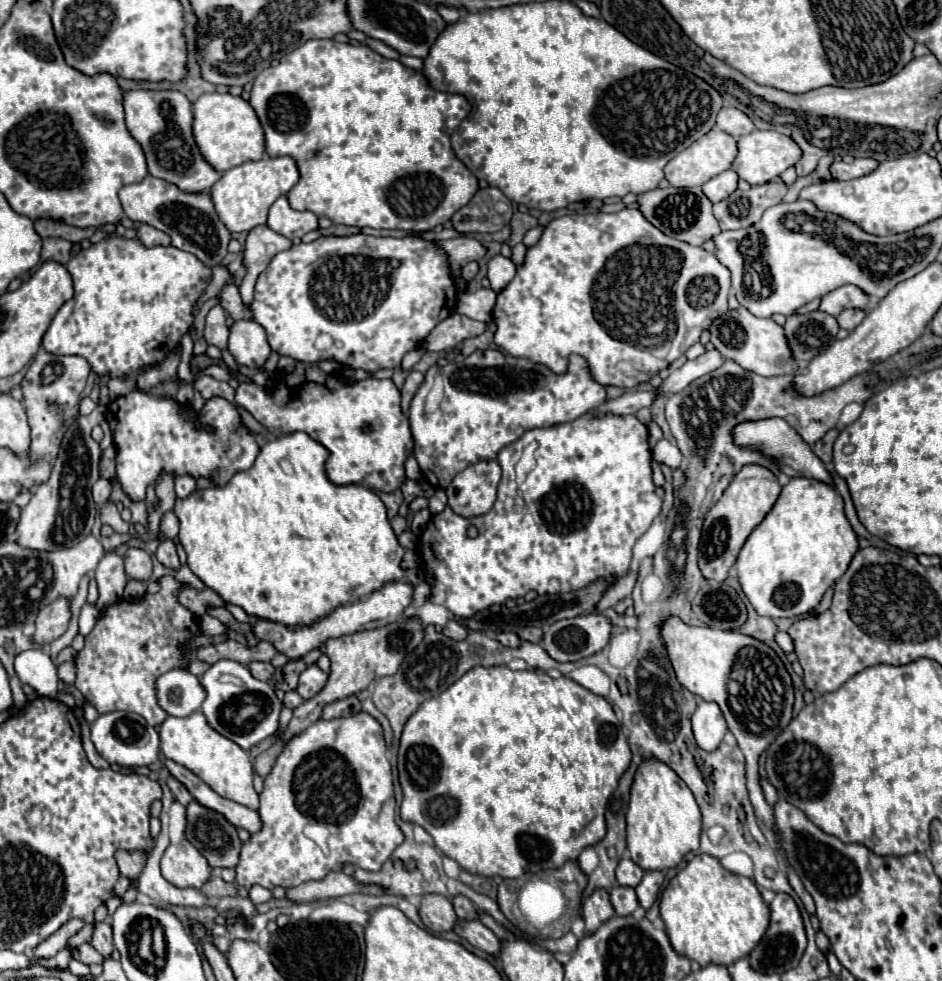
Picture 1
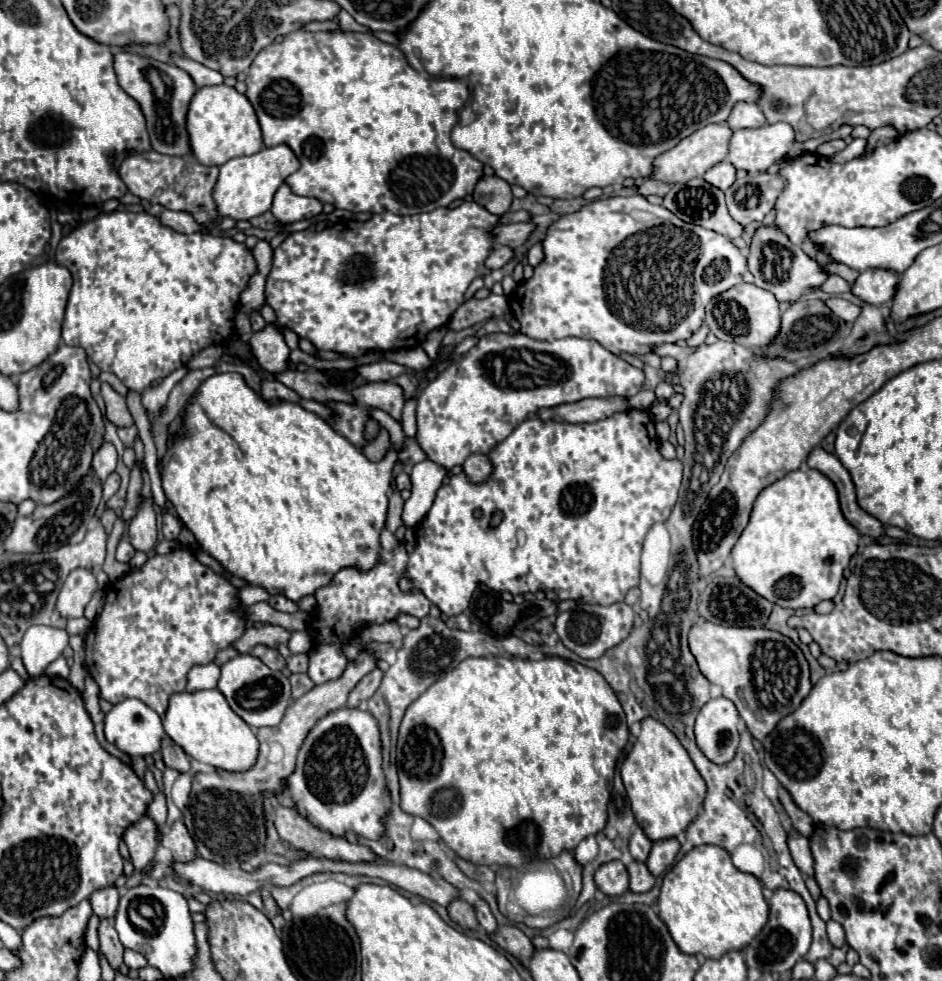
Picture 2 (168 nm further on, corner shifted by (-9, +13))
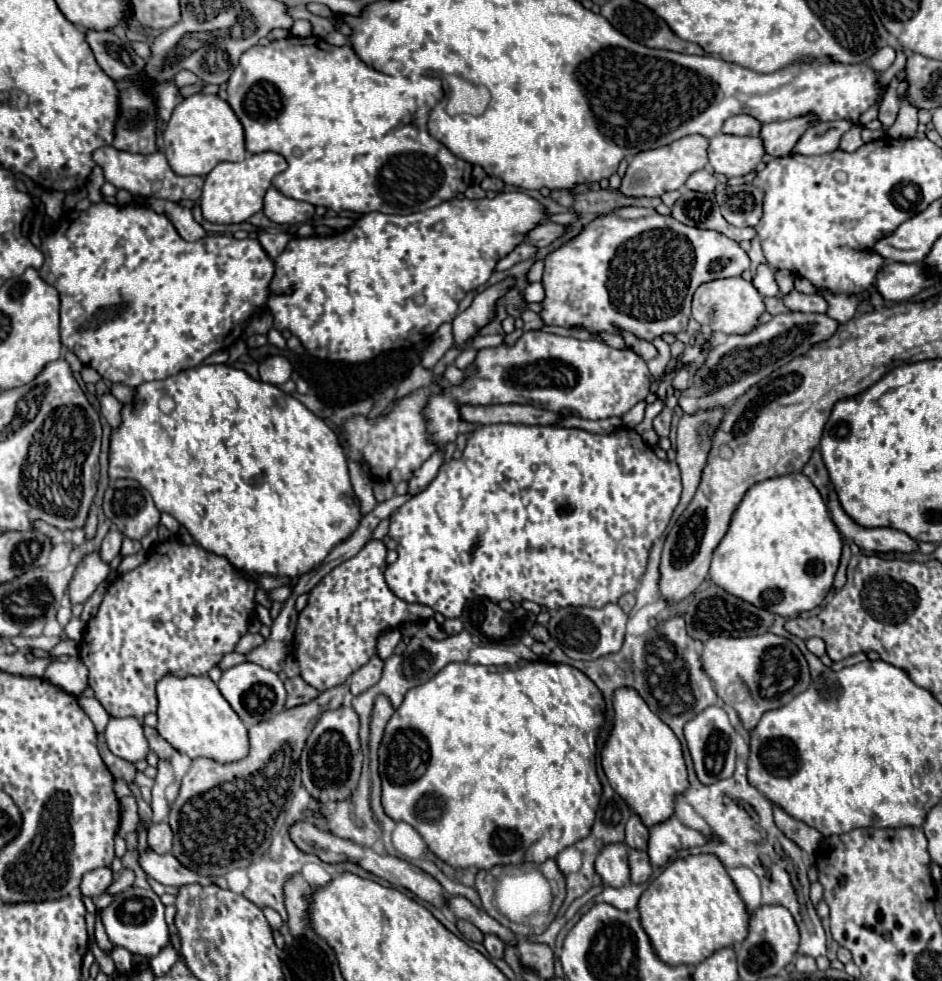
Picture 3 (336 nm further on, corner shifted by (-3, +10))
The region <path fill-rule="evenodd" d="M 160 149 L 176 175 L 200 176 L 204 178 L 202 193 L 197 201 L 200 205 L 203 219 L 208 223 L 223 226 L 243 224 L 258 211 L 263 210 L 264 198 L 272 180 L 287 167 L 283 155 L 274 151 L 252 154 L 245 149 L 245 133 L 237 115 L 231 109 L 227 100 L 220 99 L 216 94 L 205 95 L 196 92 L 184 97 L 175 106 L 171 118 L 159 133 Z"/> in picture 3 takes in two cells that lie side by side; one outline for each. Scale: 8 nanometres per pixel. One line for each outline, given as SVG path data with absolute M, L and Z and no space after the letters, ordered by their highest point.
M196 92L184 97L181 103L175 106L171 118L159 133L160 149L167 158L167 162L176 175L200 176L205 178L213 167L223 162L240 162L248 155L245 149L245 133L237 115L231 109L227 100L220 99L216 94L205 95Z
M274 151L248 153L240 162L223 162L213 167L204 178L202 193L197 201L203 219L208 223L223 226L243 224L258 211L263 210L264 198L272 180L287 167L283 155Z

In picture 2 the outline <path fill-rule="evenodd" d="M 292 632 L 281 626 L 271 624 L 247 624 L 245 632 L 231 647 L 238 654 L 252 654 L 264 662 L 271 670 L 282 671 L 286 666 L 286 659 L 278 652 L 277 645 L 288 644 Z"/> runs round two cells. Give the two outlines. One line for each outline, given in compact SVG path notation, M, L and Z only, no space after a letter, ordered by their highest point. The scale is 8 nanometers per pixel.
M247 624L245 632L231 644L231 647L235 648L238 654L250 654L258 645L277 649L278 644L288 644L291 635L292 632L288 632L281 626Z
M258 645L253 648L252 656L259 658L271 670L282 671L286 666L286 659L275 648L268 648L268 646Z

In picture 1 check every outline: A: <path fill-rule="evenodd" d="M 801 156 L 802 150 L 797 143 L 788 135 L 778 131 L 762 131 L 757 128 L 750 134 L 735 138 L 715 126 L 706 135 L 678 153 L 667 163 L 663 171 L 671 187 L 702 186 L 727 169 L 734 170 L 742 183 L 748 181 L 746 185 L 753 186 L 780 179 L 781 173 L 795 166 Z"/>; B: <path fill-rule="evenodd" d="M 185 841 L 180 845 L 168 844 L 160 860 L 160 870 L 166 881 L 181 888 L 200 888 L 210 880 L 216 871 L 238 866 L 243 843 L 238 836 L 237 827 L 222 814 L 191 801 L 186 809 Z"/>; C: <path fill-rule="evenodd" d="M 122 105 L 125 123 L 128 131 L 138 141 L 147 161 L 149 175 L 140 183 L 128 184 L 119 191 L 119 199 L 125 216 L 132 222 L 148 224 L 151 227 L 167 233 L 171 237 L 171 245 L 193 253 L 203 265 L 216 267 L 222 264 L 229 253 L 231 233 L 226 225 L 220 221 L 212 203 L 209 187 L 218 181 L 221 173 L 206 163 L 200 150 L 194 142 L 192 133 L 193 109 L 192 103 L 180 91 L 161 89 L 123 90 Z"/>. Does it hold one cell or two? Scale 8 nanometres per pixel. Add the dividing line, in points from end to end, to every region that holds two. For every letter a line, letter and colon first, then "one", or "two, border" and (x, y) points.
A: two, border (736, 138), (737, 152), (731, 161), (730, 168)
B: two, border (185, 840), (205, 858), (207, 864), (214, 872)
C: two, border (149, 174), (176, 184), (183, 191), (207, 191)

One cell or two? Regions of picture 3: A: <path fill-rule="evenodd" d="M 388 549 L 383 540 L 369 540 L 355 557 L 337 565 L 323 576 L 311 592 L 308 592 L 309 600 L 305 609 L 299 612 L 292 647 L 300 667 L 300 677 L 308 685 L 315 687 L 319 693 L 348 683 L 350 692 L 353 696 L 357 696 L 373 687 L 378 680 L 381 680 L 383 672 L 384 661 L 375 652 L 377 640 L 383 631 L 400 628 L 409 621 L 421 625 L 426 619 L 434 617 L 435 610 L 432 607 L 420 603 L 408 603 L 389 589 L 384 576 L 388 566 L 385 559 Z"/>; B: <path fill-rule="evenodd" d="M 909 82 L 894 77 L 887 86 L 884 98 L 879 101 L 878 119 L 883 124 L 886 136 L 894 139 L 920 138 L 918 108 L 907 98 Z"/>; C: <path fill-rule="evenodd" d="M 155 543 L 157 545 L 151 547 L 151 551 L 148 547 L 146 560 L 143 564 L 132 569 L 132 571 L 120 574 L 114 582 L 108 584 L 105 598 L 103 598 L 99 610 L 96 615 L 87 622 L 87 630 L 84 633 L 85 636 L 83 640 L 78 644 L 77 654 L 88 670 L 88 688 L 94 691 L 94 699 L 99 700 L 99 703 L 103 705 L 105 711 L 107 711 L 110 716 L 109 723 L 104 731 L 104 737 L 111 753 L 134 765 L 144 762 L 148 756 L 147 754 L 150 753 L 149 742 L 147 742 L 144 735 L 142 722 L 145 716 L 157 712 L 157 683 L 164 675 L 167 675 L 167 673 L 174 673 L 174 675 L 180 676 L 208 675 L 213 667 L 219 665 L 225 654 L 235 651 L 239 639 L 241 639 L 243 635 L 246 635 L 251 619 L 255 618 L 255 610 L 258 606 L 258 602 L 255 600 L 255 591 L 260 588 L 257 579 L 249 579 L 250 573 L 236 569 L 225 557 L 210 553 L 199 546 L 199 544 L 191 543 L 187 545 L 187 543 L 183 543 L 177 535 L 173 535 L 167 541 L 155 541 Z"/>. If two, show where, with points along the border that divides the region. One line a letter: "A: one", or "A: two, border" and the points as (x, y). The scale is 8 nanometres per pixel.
A: two, border (375, 653), (349, 678), (348, 683)
B: two, border (900, 80), (895, 87), (899, 99), (896, 117), (885, 129)
C: two, border (110, 717), (132, 716), (141, 722)

